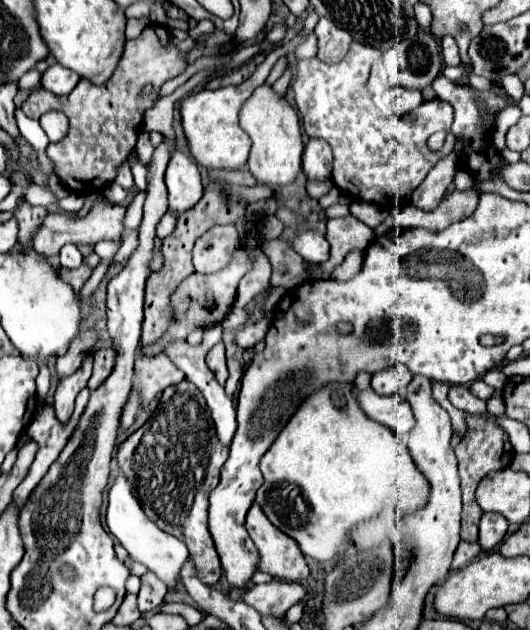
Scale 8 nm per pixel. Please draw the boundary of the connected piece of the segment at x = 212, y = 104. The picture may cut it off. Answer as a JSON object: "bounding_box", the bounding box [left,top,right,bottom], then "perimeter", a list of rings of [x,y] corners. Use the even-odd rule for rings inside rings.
{"bounding_box":[181,47,283,169],"perimeter":[[[283,47],[273,49],[265,61],[261,65],[255,67],[253,75],[249,79],[245,79],[239,85],[229,85],[229,87],[219,87],[215,91],[203,89],[199,93],[191,93],[189,97],[185,97],[181,101],[181,123],[183,123],[183,131],[187,137],[187,145],[189,151],[193,155],[193,159],[207,167],[207,169],[241,169],[247,163],[249,157],[249,149],[251,149],[251,139],[249,135],[239,127],[239,109],[243,105],[243,101],[247,97],[251,97],[253,89],[261,83],[265,83],[265,79],[269,77],[271,67],[275,65],[275,61],[283,55]]]}

